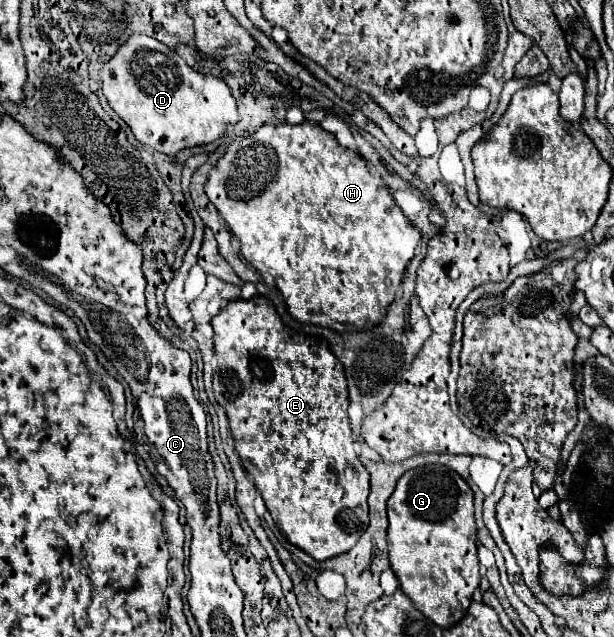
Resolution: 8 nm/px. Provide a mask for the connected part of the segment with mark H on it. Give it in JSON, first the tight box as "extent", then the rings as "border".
{"extent":[205,121,421,333],"border":[[[303,121],[299,125],[289,125],[289,123],[279,123],[279,125],[263,125],[257,129],[257,133],[253,137],[243,137],[233,141],[225,155],[219,159],[219,163],[215,165],[215,169],[211,169],[209,179],[205,183],[205,193],[209,195],[211,203],[217,207],[217,211],[221,213],[221,217],[227,221],[231,233],[241,241],[241,255],[261,273],[269,273],[275,281],[275,285],[279,287],[285,303],[287,303],[287,311],[299,323],[311,323],[311,325],[319,325],[319,327],[327,327],[333,329],[337,333],[353,333],[353,331],[369,331],[375,325],[379,325],[385,315],[389,305],[393,303],[397,289],[401,285],[403,273],[407,263],[413,259],[417,243],[421,241],[421,233],[411,225],[411,221],[401,213],[401,209],[395,205],[389,189],[385,187],[383,179],[379,175],[373,175],[367,169],[367,163],[363,157],[359,157],[357,153],[353,153],[351,149],[343,149],[337,139],[327,133],[321,125],[317,123],[309,123]]]}

